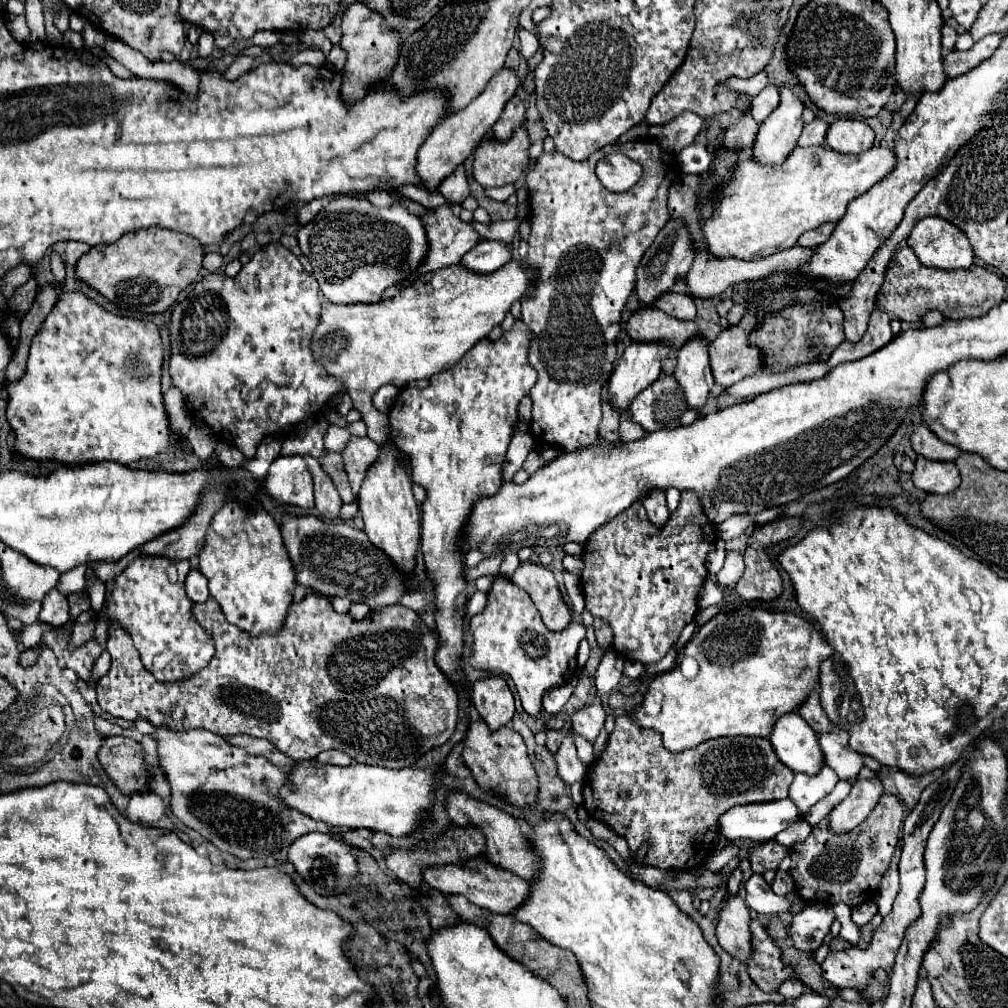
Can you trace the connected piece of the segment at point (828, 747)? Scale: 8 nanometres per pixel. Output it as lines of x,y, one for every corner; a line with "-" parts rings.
830,731
818,735
818,745
824,755
824,763
836,771
840,779
856,779
858,771
864,767
860,753
852,751
848,745
846,731

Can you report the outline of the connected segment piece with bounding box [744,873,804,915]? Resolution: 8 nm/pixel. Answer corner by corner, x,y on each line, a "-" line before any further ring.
752,873
752,877
746,881
746,885
744,885
744,899
746,899
746,905
752,911
768,913
768,915
792,913
794,907
804,903
796,893
794,895
786,895
786,897
774,895
770,891
770,885
764,881
764,877
760,873

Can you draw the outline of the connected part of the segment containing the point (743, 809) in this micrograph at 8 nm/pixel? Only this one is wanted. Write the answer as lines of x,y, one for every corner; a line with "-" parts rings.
790,799
738,805
718,817
718,833
726,839
768,841
798,819
798,809

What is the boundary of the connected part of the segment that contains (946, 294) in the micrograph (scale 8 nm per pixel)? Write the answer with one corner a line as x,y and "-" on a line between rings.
902,247
896,251
888,271
884,285
878,293
878,305
884,307
892,317
900,321
918,321
926,309
938,309
948,319
962,317
980,317
990,307
1004,301
1004,281
988,271
982,265
972,265
970,269
934,269
926,267
918,261
910,247

